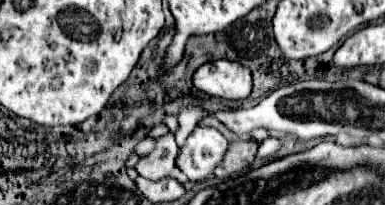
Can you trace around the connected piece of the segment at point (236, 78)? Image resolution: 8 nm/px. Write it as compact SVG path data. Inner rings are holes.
M210 61L194 73L194 87L222 99L246 99L252 91L252 75L240 63Z

